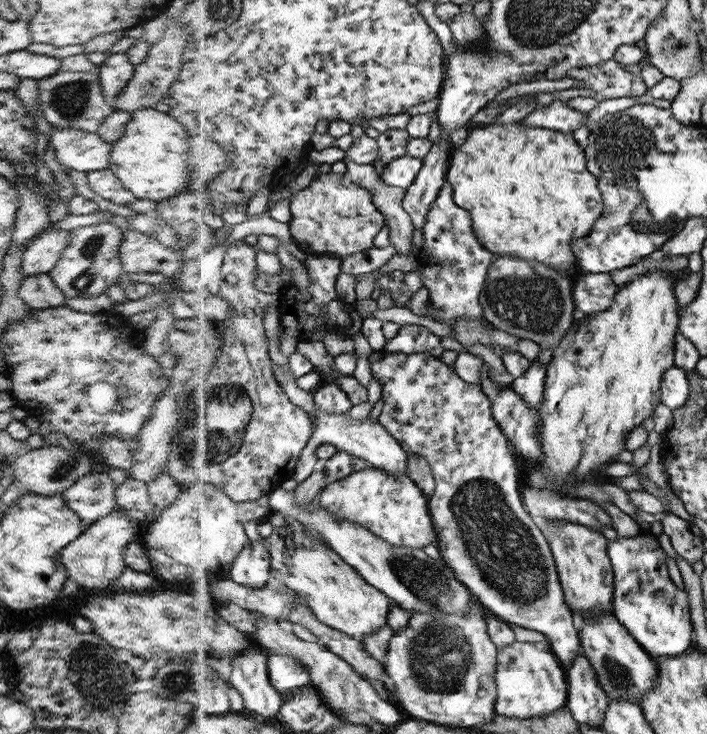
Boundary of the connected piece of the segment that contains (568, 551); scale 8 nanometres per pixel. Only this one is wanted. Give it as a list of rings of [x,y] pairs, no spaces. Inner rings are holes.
[[[542,521],[544,536],[550,541],[551,551],[558,568],[560,584],[572,611],[580,619],[588,613],[614,613],[615,580],[611,557],[608,556],[609,541],[595,528],[574,524],[572,521]]]

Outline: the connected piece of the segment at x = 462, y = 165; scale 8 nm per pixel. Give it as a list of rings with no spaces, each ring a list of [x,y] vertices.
[[[520,122],[492,123],[469,130],[466,142],[452,151],[446,182],[454,188],[455,203],[471,212],[475,234],[484,248],[496,256],[512,255],[538,260],[554,269],[570,270],[574,266],[575,250],[570,250],[572,238],[586,236],[603,214],[602,192],[598,188],[598,179],[587,168],[583,146],[571,133]]]

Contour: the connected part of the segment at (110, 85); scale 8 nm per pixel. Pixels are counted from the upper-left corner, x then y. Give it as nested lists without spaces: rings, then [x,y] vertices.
[[[109,53],[104,62],[97,67],[100,86],[104,96],[117,97],[132,78],[135,71],[134,63],[128,59],[128,53]]]

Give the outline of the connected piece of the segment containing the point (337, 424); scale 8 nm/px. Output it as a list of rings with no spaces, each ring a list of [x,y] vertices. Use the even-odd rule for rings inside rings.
[[[320,408],[315,409],[315,433],[309,442],[306,450],[301,456],[295,480],[302,484],[316,472],[317,464],[320,462],[318,447],[323,444],[335,444],[341,451],[348,451],[350,454],[365,458],[370,461],[376,469],[384,469],[391,475],[407,475],[410,468],[409,454],[398,438],[394,437],[390,430],[378,420],[366,418],[355,420],[344,414],[331,414]]]

